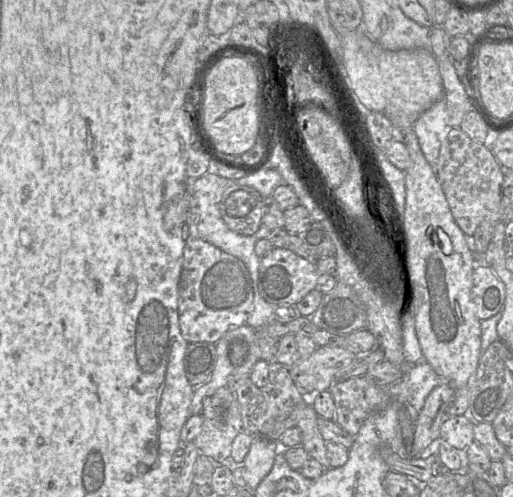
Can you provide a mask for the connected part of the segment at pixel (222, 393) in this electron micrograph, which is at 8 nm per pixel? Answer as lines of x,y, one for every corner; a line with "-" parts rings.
221,387
205,400
200,414
202,430
193,443
200,454
222,463
230,457
232,442
242,431
236,396
229,388

